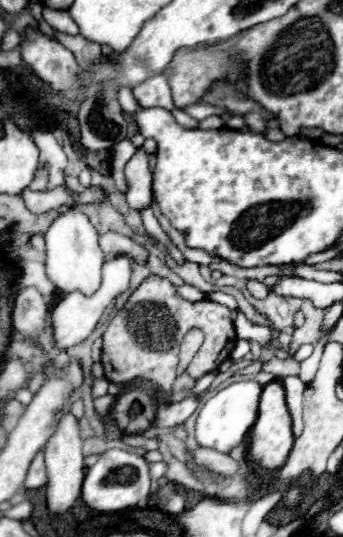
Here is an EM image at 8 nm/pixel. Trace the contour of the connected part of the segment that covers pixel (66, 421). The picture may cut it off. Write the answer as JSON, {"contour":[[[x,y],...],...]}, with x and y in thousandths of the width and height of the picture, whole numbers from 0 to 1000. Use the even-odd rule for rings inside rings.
{"contour":[[[204,758],[181,765],[169,784],[169,799],[146,810],[134,832],[134,877],[140,877],[140,903],[134,903],[134,933],[146,955],[187,955],[198,952],[233,926],[239,896],[245,896],[245,847],[239,847],[239,814],[227,799],[227,780],[204,769]]]}

